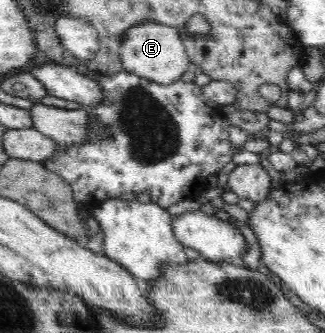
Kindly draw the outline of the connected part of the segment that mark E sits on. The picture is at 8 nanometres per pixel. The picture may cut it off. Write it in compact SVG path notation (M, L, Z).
M145 21L127 29L118 55L123 69L161 85L179 81L183 73L191 69L190 59L180 38L180 31L156 21Z

